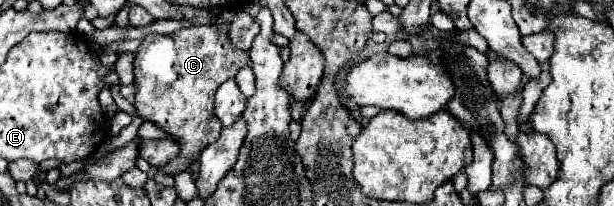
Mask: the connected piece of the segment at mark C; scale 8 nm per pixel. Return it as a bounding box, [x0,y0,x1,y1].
[134,17,248,176]

